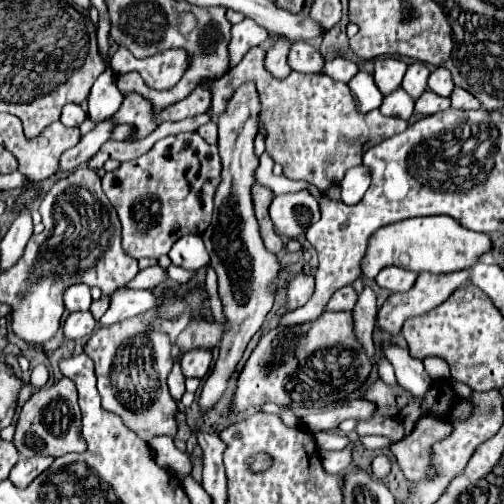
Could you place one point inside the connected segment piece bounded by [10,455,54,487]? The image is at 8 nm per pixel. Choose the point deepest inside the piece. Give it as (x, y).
(24, 471)

